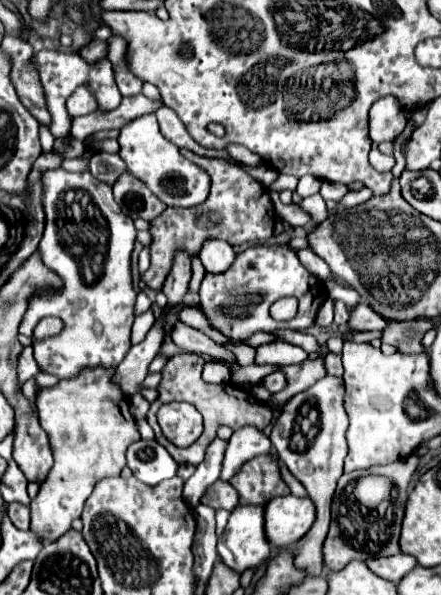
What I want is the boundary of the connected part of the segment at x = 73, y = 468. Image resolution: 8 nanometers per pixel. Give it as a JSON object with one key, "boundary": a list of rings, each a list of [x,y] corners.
{"boundary":[[[85,367],[79,375],[61,379],[57,385],[41,389],[37,395],[39,423],[49,437],[49,445],[53,451],[53,467],[47,479],[41,483],[37,497],[31,501],[31,529],[41,539],[59,539],[71,529],[71,523],[81,517],[87,497],[91,495],[97,481],[105,477],[117,477],[125,467],[125,451],[131,443],[139,441],[139,431],[133,415],[129,413],[129,401],[123,395],[121,387],[113,381],[113,367]]]}

